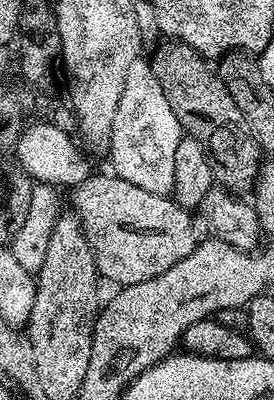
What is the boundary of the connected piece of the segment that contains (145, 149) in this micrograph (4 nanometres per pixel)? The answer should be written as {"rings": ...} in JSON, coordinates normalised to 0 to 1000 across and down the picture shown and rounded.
{"rings":[[[504,148],[478,158],[464,178],[464,208],[449,218],[449,248],[434,248],[434,278],[420,278],[420,308],[405,308],[398,340],[394,400],[412,400],[409,430],[467,458],[522,470],[526,478],[580,485],[628,485],[631,460],[646,455],[639,438],[639,378],[668,340],[668,325],[639,278],[624,278],[624,258],[609,258],[609,238],[595,238],[595,218],[580,218],[580,198],[566,198],[555,160],[540,150]]]}

